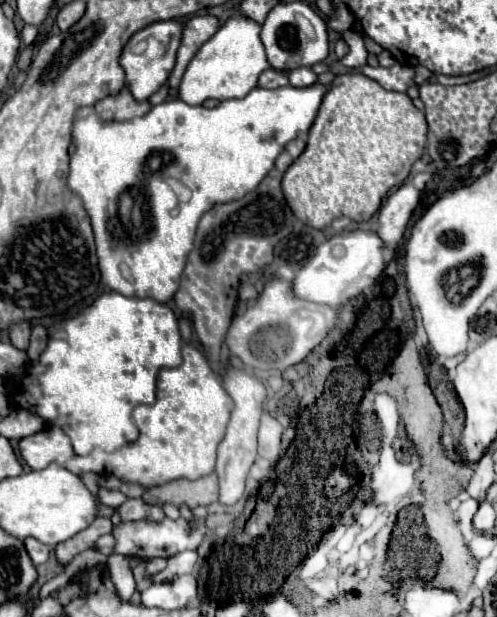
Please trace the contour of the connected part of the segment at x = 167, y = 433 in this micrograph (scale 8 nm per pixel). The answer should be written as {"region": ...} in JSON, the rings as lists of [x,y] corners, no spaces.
{"region":[[[184,344],[182,348],[182,364],[176,368],[162,368],[158,372],[158,390],[156,390],[156,402],[152,406],[138,406],[134,410],[134,420],[136,426],[140,430],[140,436],[136,442],[130,442],[122,448],[118,448],[116,452],[104,452],[100,448],[94,448],[90,454],[86,456],[78,456],[72,450],[72,442],[68,438],[68,434],[64,434],[62,428],[58,426],[50,426],[38,434],[26,436],[20,440],[20,454],[22,458],[28,462],[28,466],[32,470],[42,470],[48,464],[56,462],[62,468],[74,472],[74,474],[84,474],[84,472],[108,472],[112,476],[116,476],[122,482],[138,482],[142,486],[160,486],[166,484],[174,478],[202,478],[206,474],[210,474],[214,470],[214,462],[216,462],[216,446],[218,442],[224,438],[226,426],[228,426],[228,418],[230,418],[230,410],[232,410],[232,398],[226,394],[226,390],[222,390],[222,382],[220,378],[212,372],[212,368],[208,366],[204,354],[196,348],[192,348],[190,344]]]}

